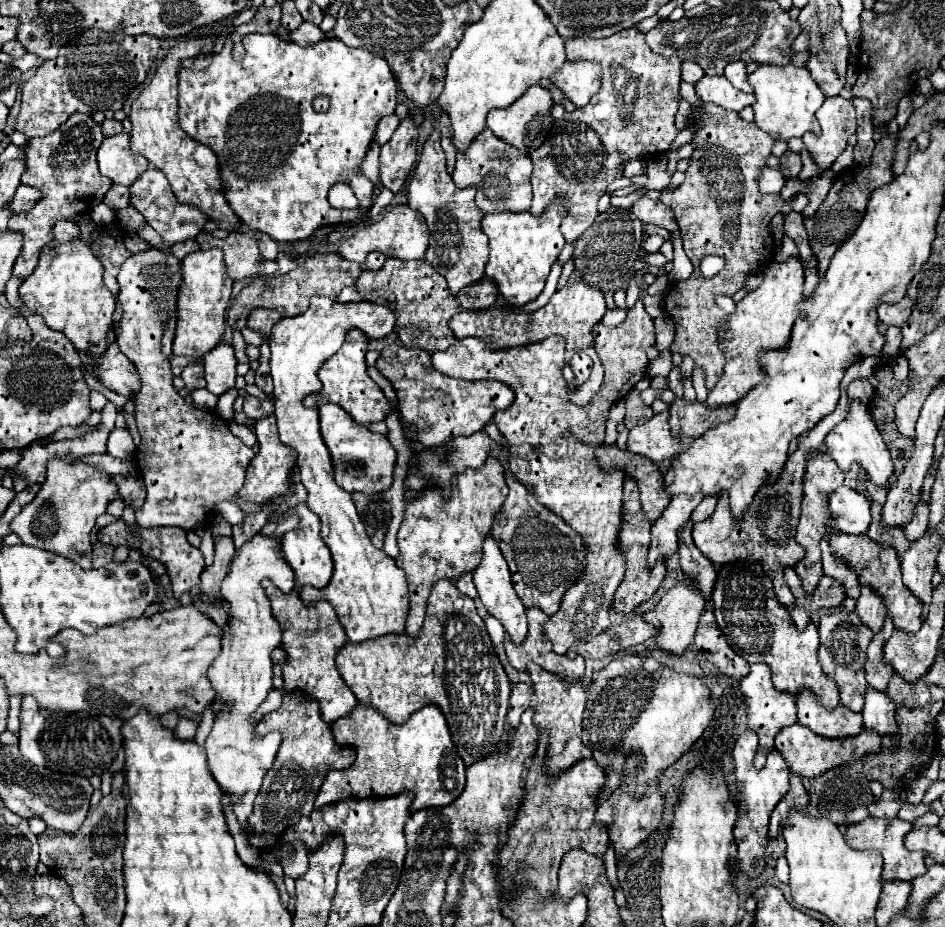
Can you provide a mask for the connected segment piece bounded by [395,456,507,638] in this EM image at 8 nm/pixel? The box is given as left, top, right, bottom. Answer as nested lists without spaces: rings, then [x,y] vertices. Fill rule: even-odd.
[[[489,456],[481,470],[467,470],[453,478],[453,496],[449,502],[441,500],[441,494],[431,488],[415,496],[407,508],[405,518],[397,534],[399,556],[395,564],[407,576],[409,588],[409,618],[405,632],[415,638],[423,626],[425,606],[433,584],[441,578],[455,582],[467,572],[473,572],[483,556],[483,542],[491,532],[493,520],[505,502],[505,470],[497,458]]]

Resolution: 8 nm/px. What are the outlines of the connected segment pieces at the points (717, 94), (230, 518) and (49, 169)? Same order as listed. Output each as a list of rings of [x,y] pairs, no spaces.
[[[703,76],[697,84],[695,84],[697,96],[703,102],[711,102],[717,104],[725,110],[733,110],[733,112],[741,112],[745,106],[751,106],[755,102],[753,94],[745,94],[737,88],[733,88],[733,84],[729,84],[729,80],[725,76]]]
[[[221,502],[217,508],[215,508],[215,512],[217,512],[217,516],[219,518],[225,518],[229,524],[241,524],[243,522],[243,512],[239,512],[239,508],[235,506],[235,504],[225,504],[225,502]]]
[[[73,114],[59,130],[51,132],[49,136],[29,140],[27,170],[21,176],[21,184],[37,188],[41,192],[41,198],[29,212],[15,214],[9,218],[9,230],[23,234],[23,248],[15,262],[13,276],[27,278],[33,268],[37,268],[41,248],[55,238],[55,222],[75,220],[79,214],[87,214],[93,210],[93,206],[101,204],[105,192],[113,184],[105,176],[101,176],[97,168],[95,154],[101,142],[101,126],[95,124],[89,114]]]

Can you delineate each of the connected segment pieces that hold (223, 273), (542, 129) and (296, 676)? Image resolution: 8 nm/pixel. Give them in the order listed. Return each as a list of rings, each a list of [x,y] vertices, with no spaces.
[[[219,248],[197,250],[181,260],[181,288],[177,296],[177,328],[173,354],[201,358],[213,350],[225,332],[225,312],[231,302],[233,280],[227,274],[227,264]]]
[[[533,86],[527,88],[525,94],[515,100],[515,104],[507,106],[507,108],[495,108],[489,112],[487,116],[487,126],[493,130],[493,134],[509,144],[513,144],[515,148],[519,148],[521,152],[533,152],[535,148],[539,148],[543,144],[543,140],[547,138],[551,126],[553,126],[553,116],[551,116],[551,94],[541,88],[541,86]]]
[[[263,580],[261,584],[271,600],[271,612],[273,618],[281,626],[281,648],[285,650],[285,666],[283,666],[283,690],[285,692],[303,692],[307,700],[313,700],[319,704],[321,718],[327,724],[333,724],[339,718],[349,716],[349,712],[357,706],[357,698],[347,688],[347,684],[341,680],[337,668],[335,668],[335,656],[339,648],[345,646],[347,636],[337,622],[337,614],[331,608],[331,604],[315,602],[313,608],[305,606],[299,598],[297,590],[291,594],[283,594],[271,580]]]

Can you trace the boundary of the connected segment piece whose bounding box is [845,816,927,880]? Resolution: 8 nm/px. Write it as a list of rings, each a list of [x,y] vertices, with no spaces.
[[[865,818],[863,822],[857,824],[849,824],[845,830],[845,842],[851,848],[857,850],[877,850],[883,856],[883,880],[913,880],[917,876],[921,876],[927,868],[925,868],[925,854],[923,852],[909,852],[903,846],[903,838],[905,834],[913,828],[911,822],[893,818],[893,820],[877,820],[877,818]]]

